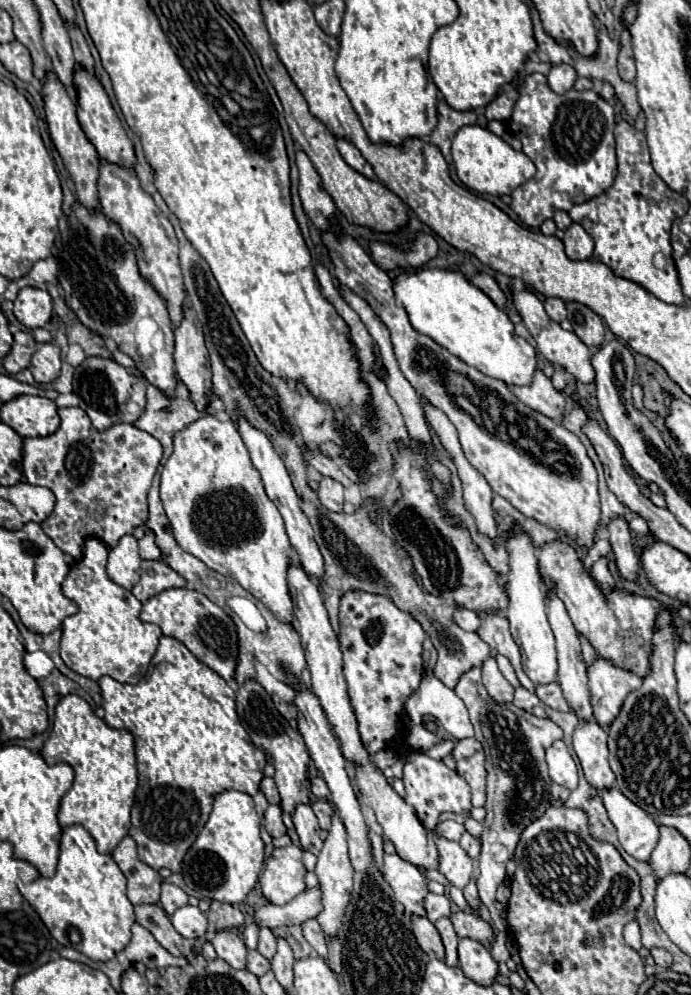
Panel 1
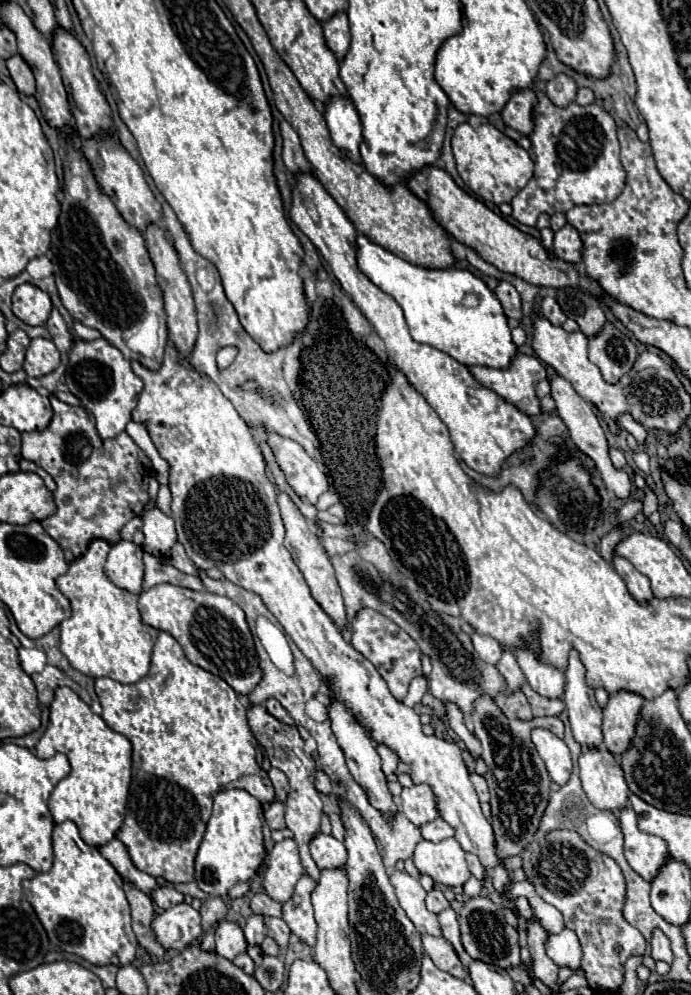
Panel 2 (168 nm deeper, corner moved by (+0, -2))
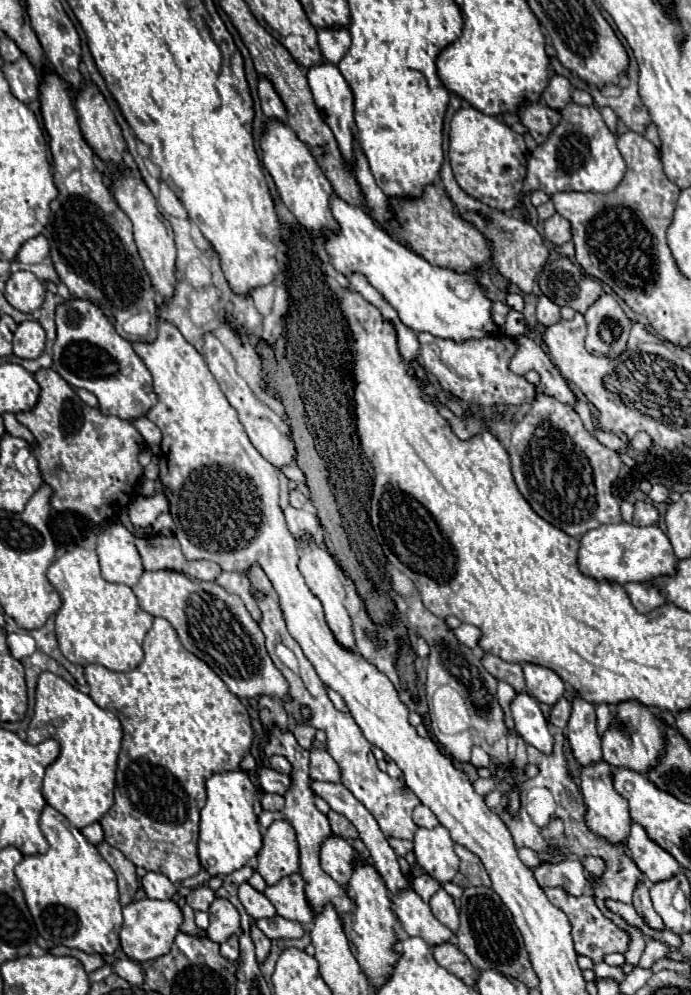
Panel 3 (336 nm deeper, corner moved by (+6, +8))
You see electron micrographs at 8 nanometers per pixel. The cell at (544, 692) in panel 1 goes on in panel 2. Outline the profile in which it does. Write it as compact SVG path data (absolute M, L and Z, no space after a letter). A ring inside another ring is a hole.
M522 684L522 692L526 694L536 718L540 718L540 716L556 716L556 714L560 714L564 710L562 700L548 700L548 698L536 694L528 684Z

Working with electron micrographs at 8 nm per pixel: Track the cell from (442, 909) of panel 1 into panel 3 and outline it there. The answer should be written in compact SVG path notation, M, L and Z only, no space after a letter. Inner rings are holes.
M420 874L420 876L416 876L416 878L412 880L412 888L420 894L420 898L422 898L424 902L428 902L428 900L440 890L440 884L438 884L434 878L430 878L428 874Z

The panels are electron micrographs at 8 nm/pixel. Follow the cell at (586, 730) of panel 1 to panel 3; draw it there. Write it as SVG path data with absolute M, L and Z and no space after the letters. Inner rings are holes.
M600 760L600 762L592 762L588 766L582 768L582 774L580 774L580 790L582 790L582 796L584 796L584 802L586 802L586 824L590 830L594 830L596 834L604 836L608 842L620 842L624 844L626 842L626 836L628 836L628 826L630 826L630 816L628 816L628 804L626 800L614 790L614 780L612 780L612 766L606 762L606 760Z

